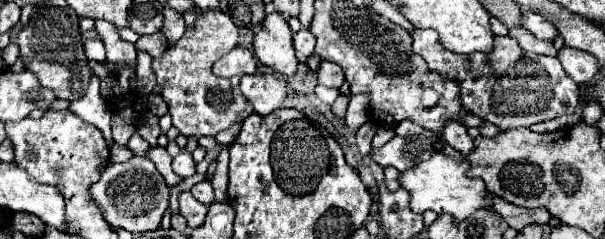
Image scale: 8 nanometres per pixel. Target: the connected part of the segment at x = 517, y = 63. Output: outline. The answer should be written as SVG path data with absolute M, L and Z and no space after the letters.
M413 29L411 39L411 51L419 53L433 73L457 81L463 109L503 131L569 115L579 105L579 85L563 71L559 59L527 53L519 49L519 43L509 35L495 35L495 49L491 53L473 53L471 57L443 49L433 29Z

